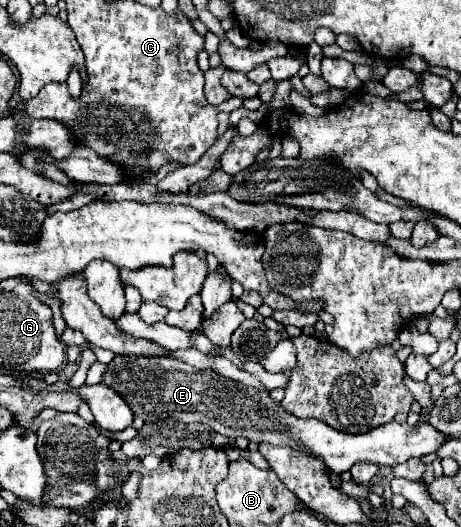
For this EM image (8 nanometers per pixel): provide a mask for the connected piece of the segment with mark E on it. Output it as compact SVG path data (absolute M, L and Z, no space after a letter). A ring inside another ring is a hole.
M116 355L114 361L106 365L102 385L114 389L128 403L132 413L144 423L156 423L164 419L174 419L180 423L200 421L210 425L214 431L220 431L228 439L246 437L258 445L286 445L294 451L306 451L316 459L322 459L326 469L336 475L362 461L374 465L398 465L412 457L434 453L440 447L440 441L444 441L444 435L430 423L418 423L410 427L408 423L400 425L392 421L366 433L340 433L324 425L324 421L292 417L292 413L282 409L268 391L246 387L232 379L220 377L210 369L196 369L170 357Z

